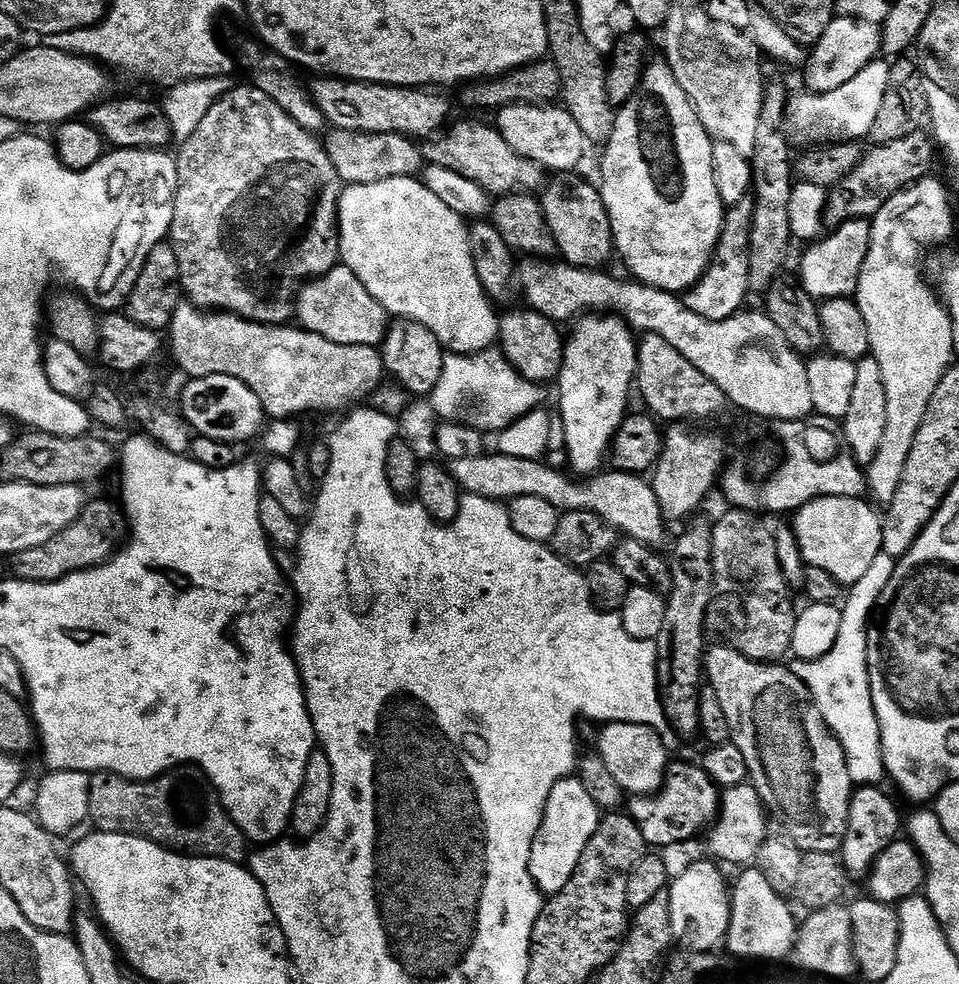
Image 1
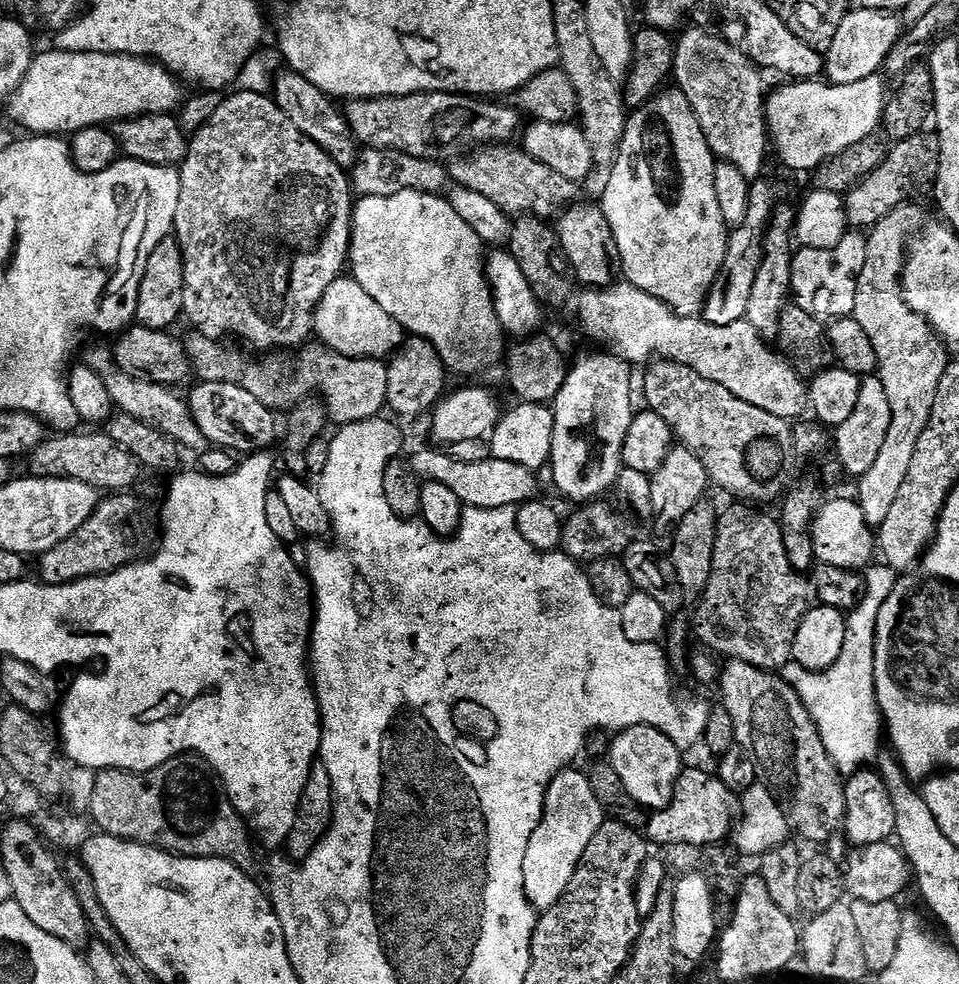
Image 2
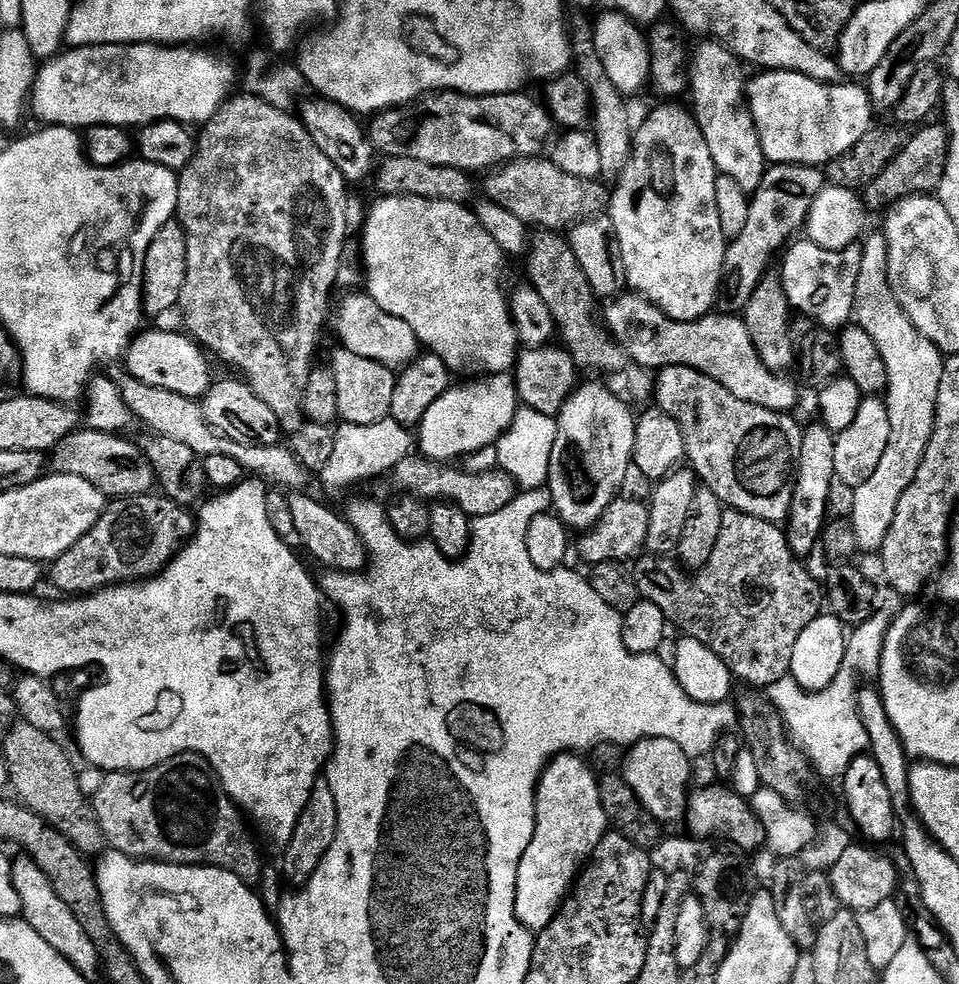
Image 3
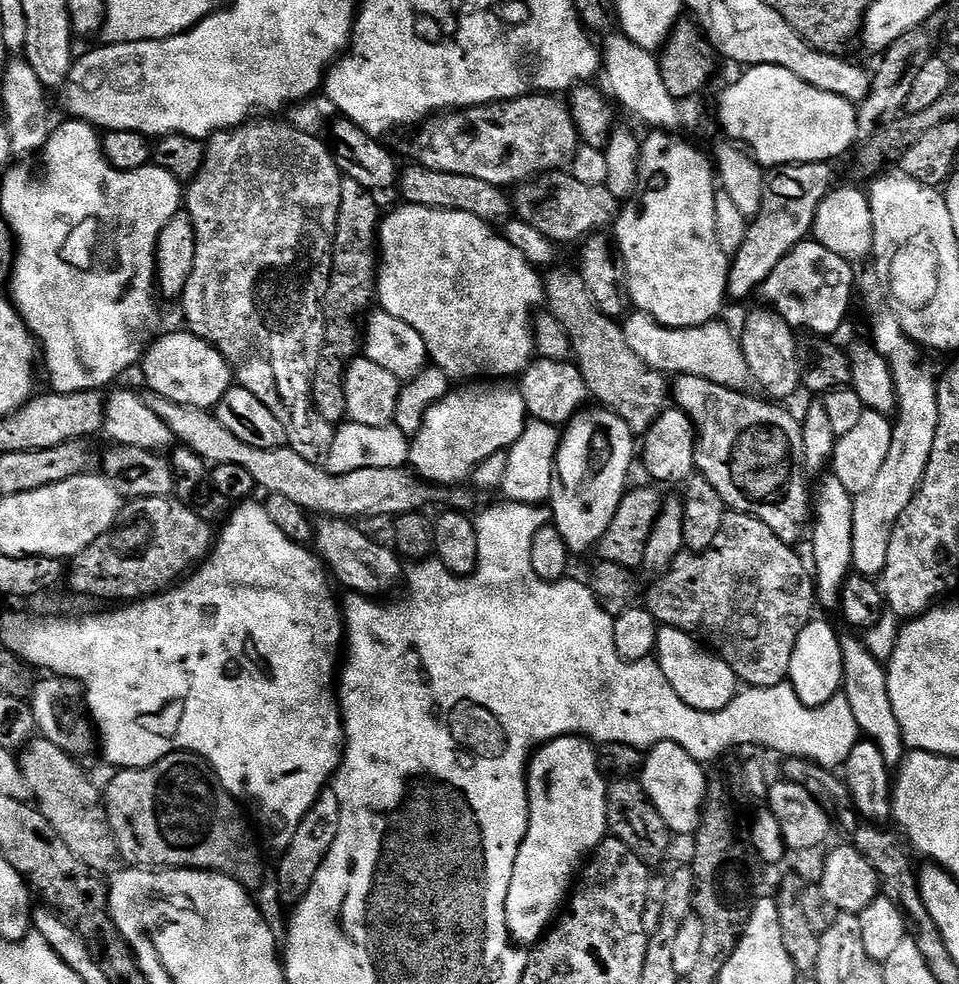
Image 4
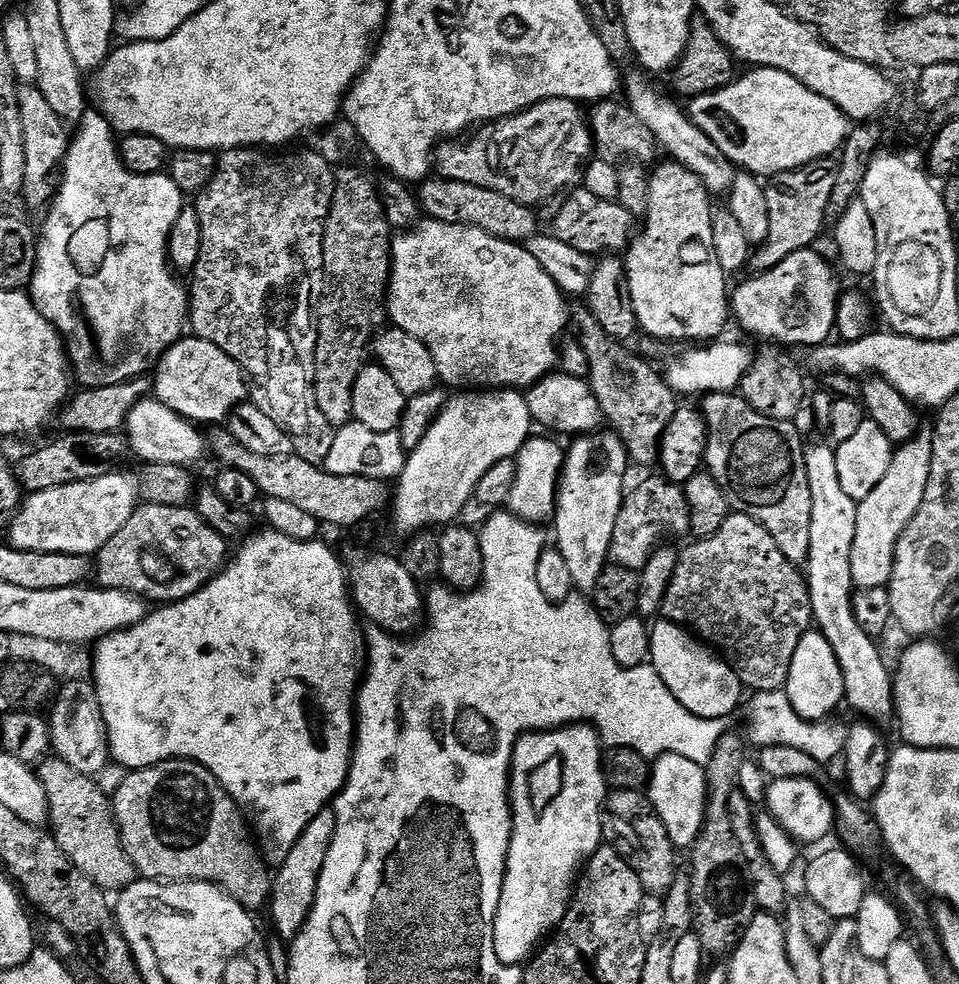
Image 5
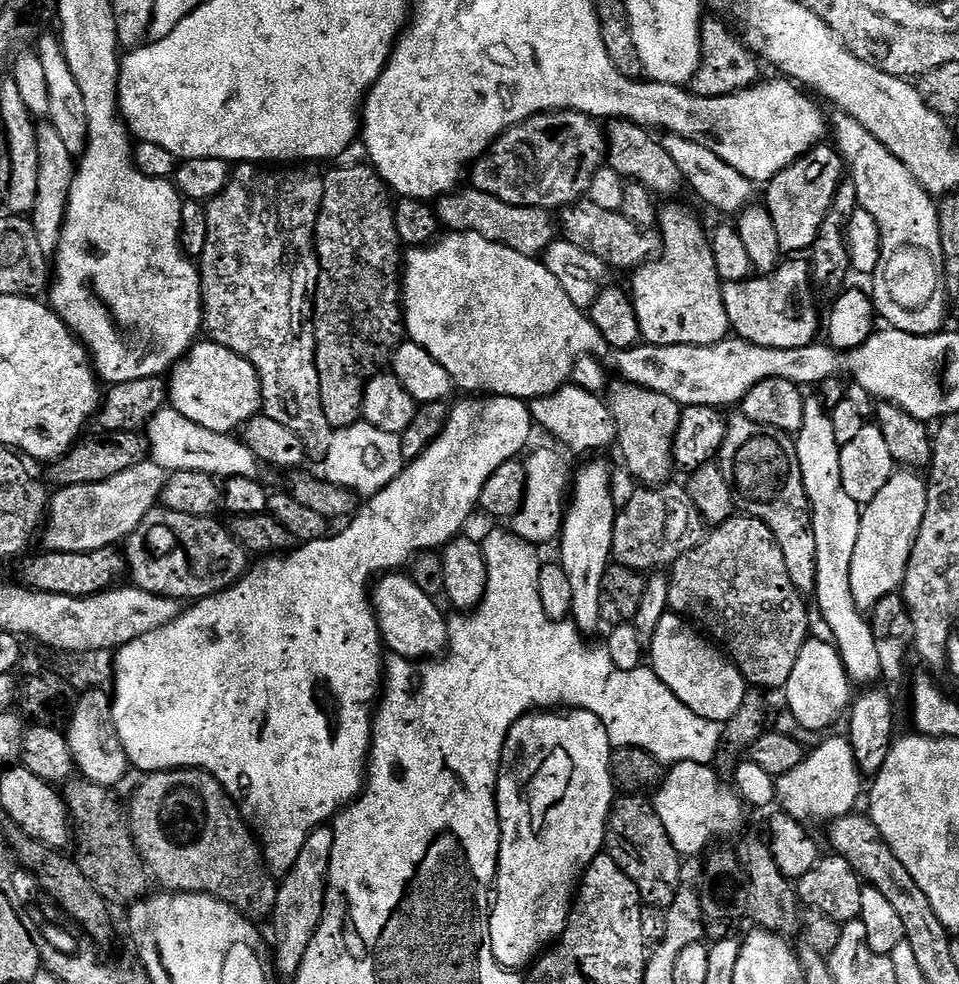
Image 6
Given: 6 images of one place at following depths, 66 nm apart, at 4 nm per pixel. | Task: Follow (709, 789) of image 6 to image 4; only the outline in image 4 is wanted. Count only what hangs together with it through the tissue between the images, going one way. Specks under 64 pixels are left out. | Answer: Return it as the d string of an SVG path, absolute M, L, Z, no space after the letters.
M658 742L647 749L638 783L643 786L658 814L662 814L662 822L666 822L673 837L691 837L700 825L700 813L704 811L709 781L709 777L704 776L704 768L701 761L690 758L690 754L686 754L686 750L674 742Z

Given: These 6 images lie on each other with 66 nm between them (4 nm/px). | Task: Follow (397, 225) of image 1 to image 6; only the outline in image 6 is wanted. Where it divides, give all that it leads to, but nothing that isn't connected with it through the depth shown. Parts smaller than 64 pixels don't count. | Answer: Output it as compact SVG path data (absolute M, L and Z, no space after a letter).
M448 232L425 247L408 248L402 260L402 303L407 339L426 349L450 374L453 385L465 388L468 394L512 396L531 402L569 383L578 358L609 351L585 309L570 300L543 262L490 242L482 234Z

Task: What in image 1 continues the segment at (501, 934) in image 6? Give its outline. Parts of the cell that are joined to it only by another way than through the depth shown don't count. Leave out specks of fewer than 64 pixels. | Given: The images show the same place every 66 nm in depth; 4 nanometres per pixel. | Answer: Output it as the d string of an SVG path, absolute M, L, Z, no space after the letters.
M579 778L560 780L554 790L550 790L544 817L530 850L530 874L545 897L553 896L570 882L574 870L578 870L582 850L586 850L586 842L594 838L594 830L598 830L601 819L601 808L590 798Z

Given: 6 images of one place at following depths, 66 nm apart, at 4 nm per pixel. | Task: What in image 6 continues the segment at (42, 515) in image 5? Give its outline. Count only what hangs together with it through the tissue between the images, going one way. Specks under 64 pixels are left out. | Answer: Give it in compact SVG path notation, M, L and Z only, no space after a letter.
M145 458L138 466L130 466L130 470L122 470L122 474L106 482L79 484L59 489L55 493L57 496L53 495L47 505L46 523L42 528L45 544L43 547L54 552L90 552L127 541L130 533L138 526L138 522L142 522L142 518L146 518L146 514L160 504L160 495L164 492L164 483L168 478L169 473L165 472L162 466Z

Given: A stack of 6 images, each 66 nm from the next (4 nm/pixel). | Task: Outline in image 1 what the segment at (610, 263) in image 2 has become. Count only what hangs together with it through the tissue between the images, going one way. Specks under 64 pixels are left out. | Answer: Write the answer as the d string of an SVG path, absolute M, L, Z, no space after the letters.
M556 174L547 181L539 202L546 218L546 226L550 226L550 234L556 243L556 252L564 255L561 256L563 263L572 264L576 268L603 269L604 263L614 256L616 243L610 226L610 214L602 202L599 187L593 181L591 184L590 181L583 180L580 174Z

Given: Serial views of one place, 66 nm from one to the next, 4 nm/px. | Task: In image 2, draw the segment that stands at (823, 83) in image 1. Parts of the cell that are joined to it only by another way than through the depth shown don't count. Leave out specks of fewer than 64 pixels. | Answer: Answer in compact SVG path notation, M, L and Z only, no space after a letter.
M852 8L844 15L824 56L823 75L834 84L853 84L877 75L883 69L890 50L902 35L902 20L891 11Z

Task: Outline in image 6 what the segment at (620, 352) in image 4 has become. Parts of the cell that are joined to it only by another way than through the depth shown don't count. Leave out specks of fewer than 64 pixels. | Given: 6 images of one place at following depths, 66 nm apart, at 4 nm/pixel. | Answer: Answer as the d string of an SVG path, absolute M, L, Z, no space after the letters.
M627 382L619 383L611 385L606 403L612 410L620 456L629 474L640 480L636 482L644 486L667 485L673 479L672 451L678 434L682 405L674 402L674 398L666 398L649 388Z

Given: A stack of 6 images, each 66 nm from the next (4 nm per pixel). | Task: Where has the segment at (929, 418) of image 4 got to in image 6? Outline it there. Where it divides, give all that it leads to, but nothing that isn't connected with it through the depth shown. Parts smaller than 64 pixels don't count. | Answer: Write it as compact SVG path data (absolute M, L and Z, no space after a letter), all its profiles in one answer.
M896 470L882 490L875 495L874 500L863 505L858 526L858 542L854 545L854 558L850 561L850 590L854 590L854 602L862 610L871 610L880 599L901 591L912 547L927 509L928 486L925 477L916 470Z

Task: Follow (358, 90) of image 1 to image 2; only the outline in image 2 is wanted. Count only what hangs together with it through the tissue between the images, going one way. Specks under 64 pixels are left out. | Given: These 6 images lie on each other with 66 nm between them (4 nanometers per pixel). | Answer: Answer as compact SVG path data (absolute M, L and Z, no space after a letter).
M415 92L409 96L375 96L372 100L350 100L343 105L344 117L353 136L368 150L398 150L423 160L443 161L444 156L455 158L465 150L487 146L493 142L511 141L511 136L521 131L521 113L507 103L492 98L465 96L458 92Z

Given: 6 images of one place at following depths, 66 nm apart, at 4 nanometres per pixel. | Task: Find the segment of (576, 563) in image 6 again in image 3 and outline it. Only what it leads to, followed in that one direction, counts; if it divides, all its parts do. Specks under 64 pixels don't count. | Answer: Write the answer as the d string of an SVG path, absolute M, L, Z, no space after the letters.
M604 382L581 383L562 406L556 417L554 454L550 454L546 491L552 495L552 508L565 528L592 528L610 502L621 495L620 487L628 476L628 468L630 472L633 467L637 417L632 412Z

